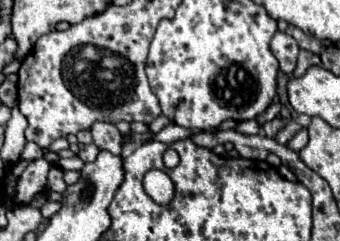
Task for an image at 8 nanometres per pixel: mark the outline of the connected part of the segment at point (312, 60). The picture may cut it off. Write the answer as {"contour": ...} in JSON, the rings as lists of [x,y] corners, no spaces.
{"contour":[[[300,50],[300,56],[298,56],[298,64],[296,64],[294,76],[302,76],[302,74],[306,72],[308,66],[320,66],[320,56],[314,54],[314,52],[308,52],[308,50]]]}

